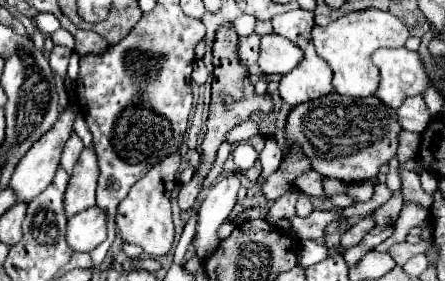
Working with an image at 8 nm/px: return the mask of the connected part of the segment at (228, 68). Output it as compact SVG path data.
M230 23L222 25L222 29L216 33L216 39L214 39L214 83L212 83L212 103L210 103L210 115L208 115L208 131L204 135L204 141L202 141L202 155L200 155L200 165L192 177L190 183L182 185L180 191L178 191L178 205L182 211L190 209L192 203L196 201L200 189L202 189L202 179L208 177L210 169L212 169L212 163L216 159L216 151L220 147L220 143L226 139L228 131L232 127L236 127L240 121L246 121L250 119L250 115L254 115L256 111L270 111L272 109L272 101L268 95L256 95L254 93L254 87L252 83L248 81L248 69L242 67L238 61L236 61L236 45L238 45L238 35L236 31L230 27Z

